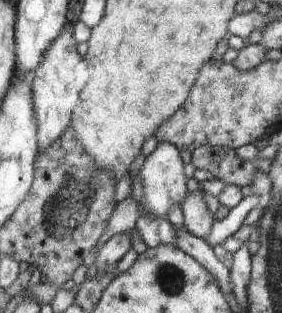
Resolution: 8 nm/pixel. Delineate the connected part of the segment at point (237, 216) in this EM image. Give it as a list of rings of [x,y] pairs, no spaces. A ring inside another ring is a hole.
[[[248,195],[234,207],[230,212],[219,221],[214,221],[212,231],[205,236],[205,241],[213,248],[214,246],[222,246],[225,240],[228,240],[242,225],[244,219],[248,216],[248,212],[256,206],[261,206],[263,200],[256,195]]]

